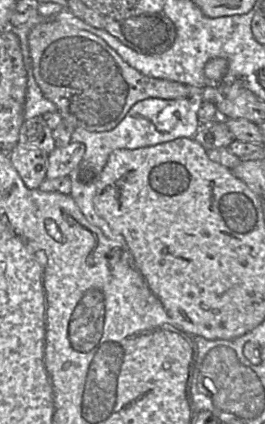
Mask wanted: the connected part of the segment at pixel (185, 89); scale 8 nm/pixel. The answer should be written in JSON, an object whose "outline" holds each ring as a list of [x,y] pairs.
{"outline":[[[61,22],[39,23],[32,27],[28,47],[32,76],[43,96],[54,103],[63,122],[90,132],[111,131],[133,105],[145,99],[200,97],[204,102],[214,103],[223,99],[223,89],[244,87],[248,83],[248,80],[238,79],[198,88],[148,77],[129,66],[101,38]]]}

